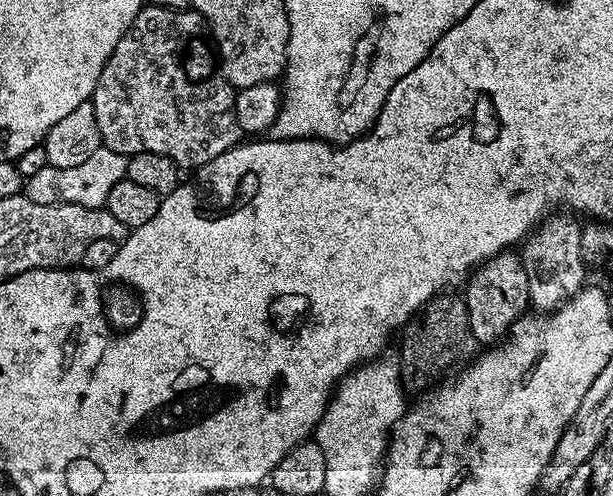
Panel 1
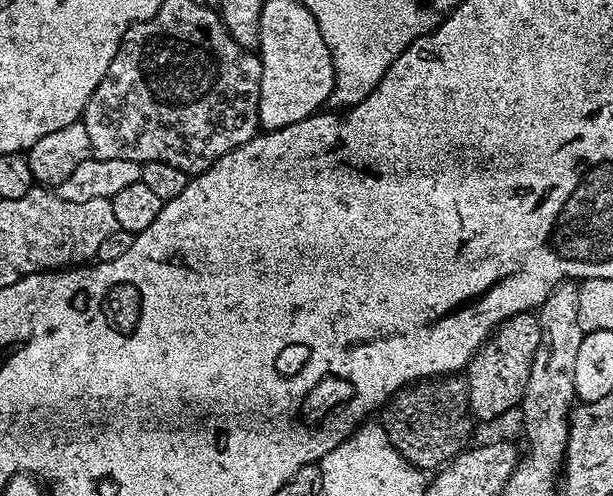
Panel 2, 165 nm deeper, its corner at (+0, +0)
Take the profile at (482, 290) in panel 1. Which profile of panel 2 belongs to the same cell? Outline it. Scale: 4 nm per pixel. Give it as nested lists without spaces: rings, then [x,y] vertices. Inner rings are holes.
[[[532,312],[514,314],[492,329],[488,339],[473,354],[466,369],[470,390],[468,411],[477,421],[496,420],[519,405],[530,378],[530,366],[539,341],[540,317]]]

